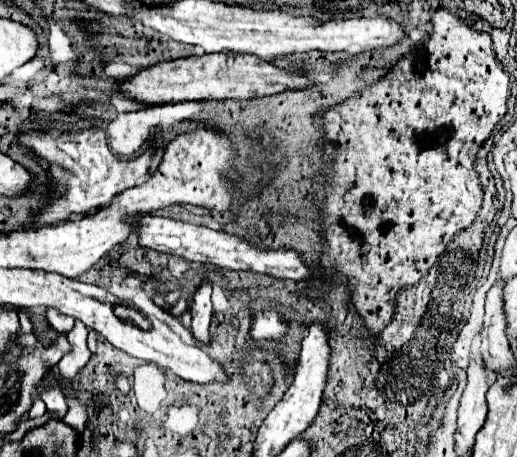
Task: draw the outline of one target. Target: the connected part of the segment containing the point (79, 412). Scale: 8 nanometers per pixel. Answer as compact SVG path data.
M69 398L67 404L69 404L69 412L67 412L67 416L63 418L63 422L65 422L67 426L71 426L71 428L77 432L78 436L81 436L83 430L85 430L87 410L85 410L85 406L83 406L77 398Z

